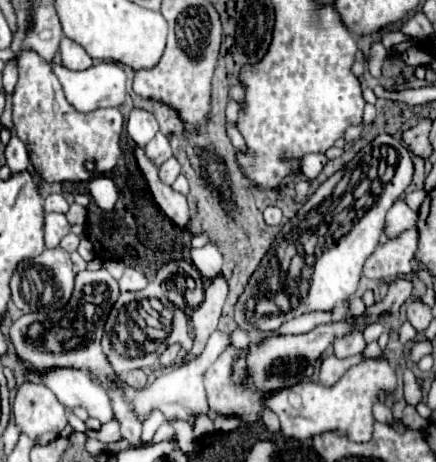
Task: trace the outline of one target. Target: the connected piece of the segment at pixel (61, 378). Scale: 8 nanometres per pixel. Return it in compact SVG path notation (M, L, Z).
M52 368L42 374L26 372L26 378L30 382L42 382L44 386L48 386L56 394L58 402L66 408L82 406L90 414L90 418L96 418L102 424L114 420L108 392L102 386L94 384L90 376L80 370Z

